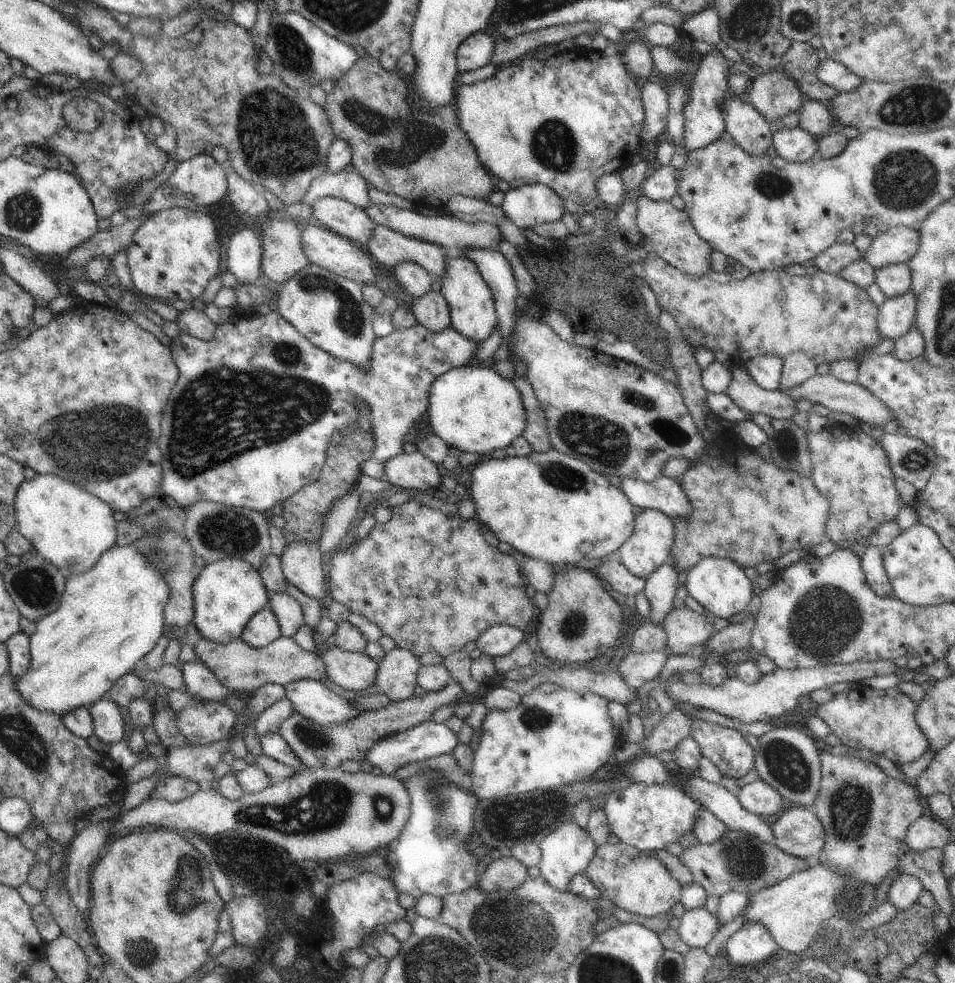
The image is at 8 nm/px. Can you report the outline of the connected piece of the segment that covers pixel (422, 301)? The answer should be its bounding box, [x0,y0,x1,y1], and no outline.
[411,290,451,332]

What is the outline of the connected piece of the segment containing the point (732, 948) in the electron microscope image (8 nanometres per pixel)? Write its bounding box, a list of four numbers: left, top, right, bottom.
[727,923,780,966]

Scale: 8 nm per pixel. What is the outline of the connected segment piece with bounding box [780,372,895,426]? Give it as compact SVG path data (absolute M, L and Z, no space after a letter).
M831 372L824 376L816 373L798 386L780 390L784 394L791 396L795 401L806 398L806 400L810 400L813 405L818 403L834 412L852 414L852 416L858 418L860 422L868 422L870 425L877 424L882 426L882 424L888 421L895 422L895 419L892 418L889 412L889 408L884 406L884 403L879 398L870 394L864 387L861 387L856 382L848 383L838 380Z

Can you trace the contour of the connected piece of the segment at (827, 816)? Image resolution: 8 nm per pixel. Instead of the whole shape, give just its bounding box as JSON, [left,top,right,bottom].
[813,751,924,887]

